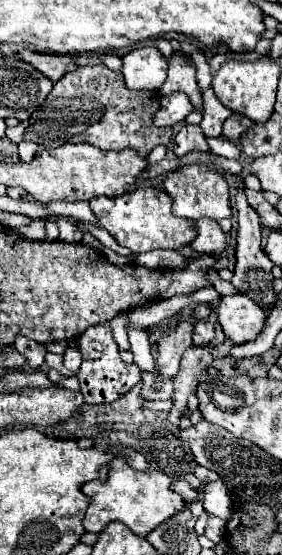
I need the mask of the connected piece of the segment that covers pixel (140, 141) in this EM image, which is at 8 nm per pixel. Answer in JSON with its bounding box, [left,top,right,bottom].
[24,64,172,156]

